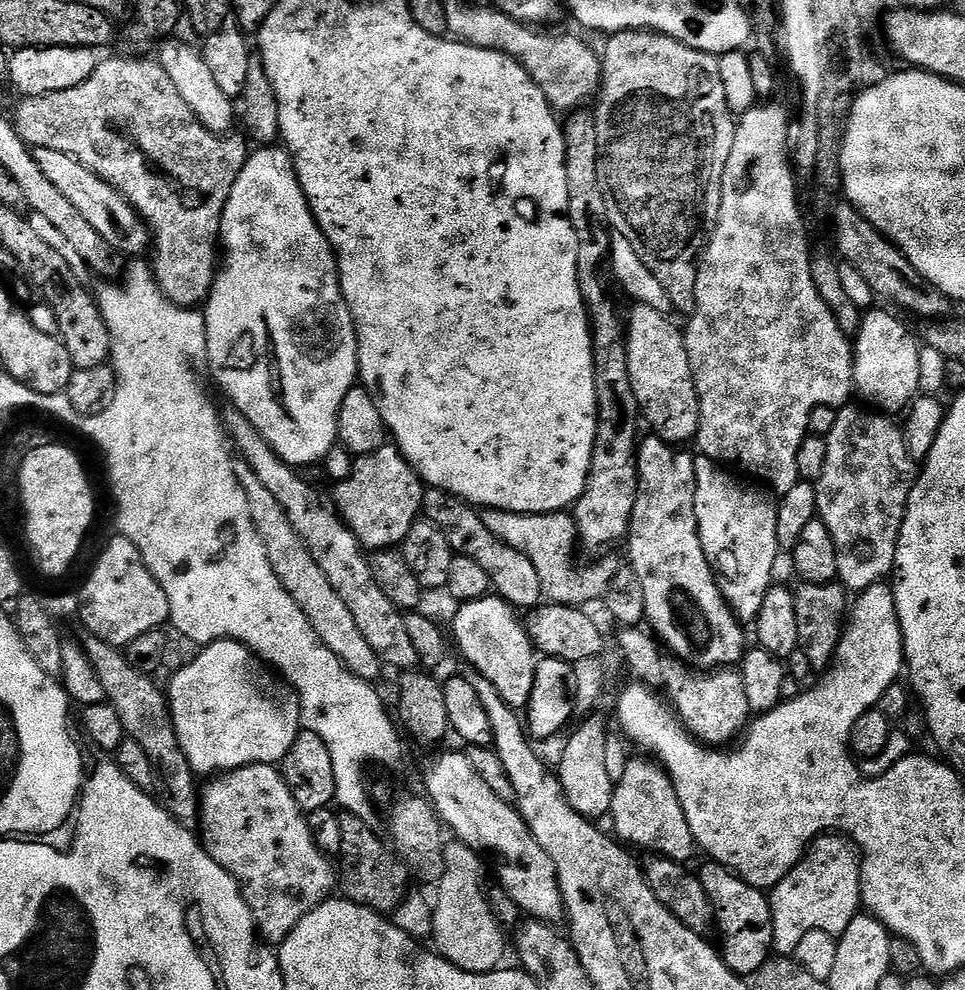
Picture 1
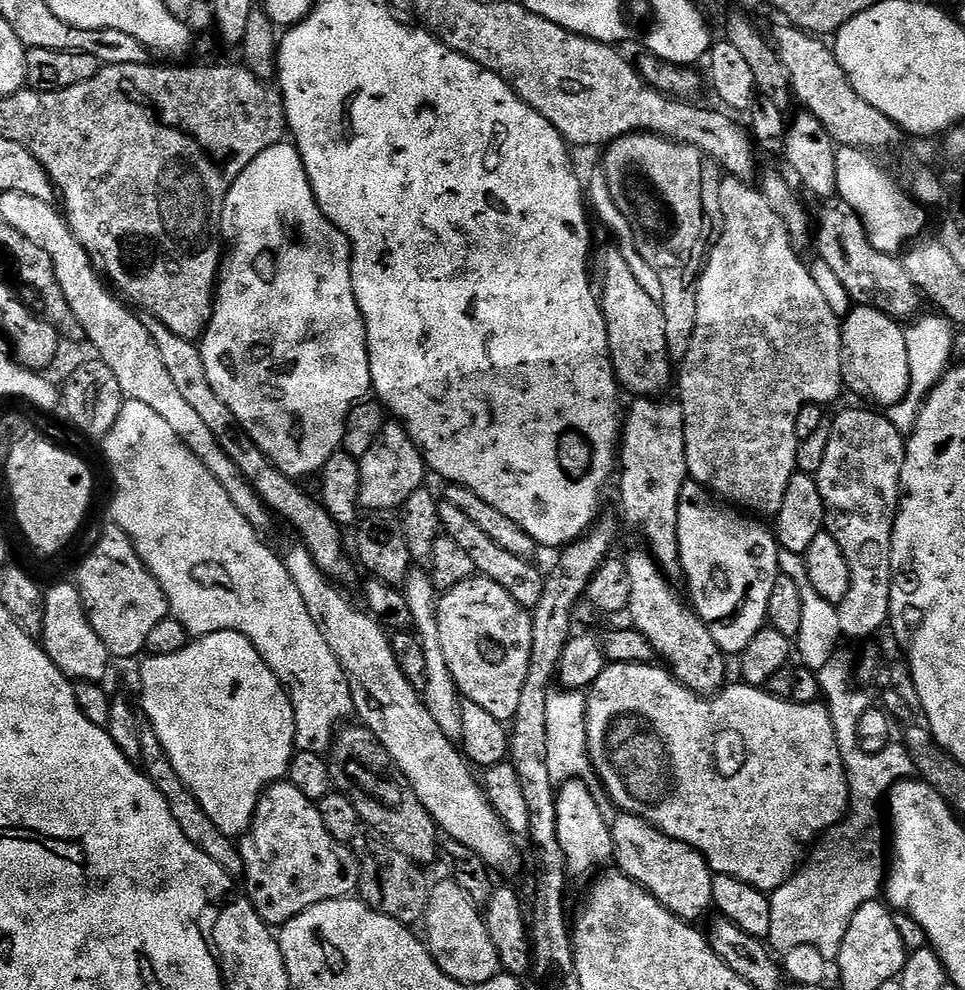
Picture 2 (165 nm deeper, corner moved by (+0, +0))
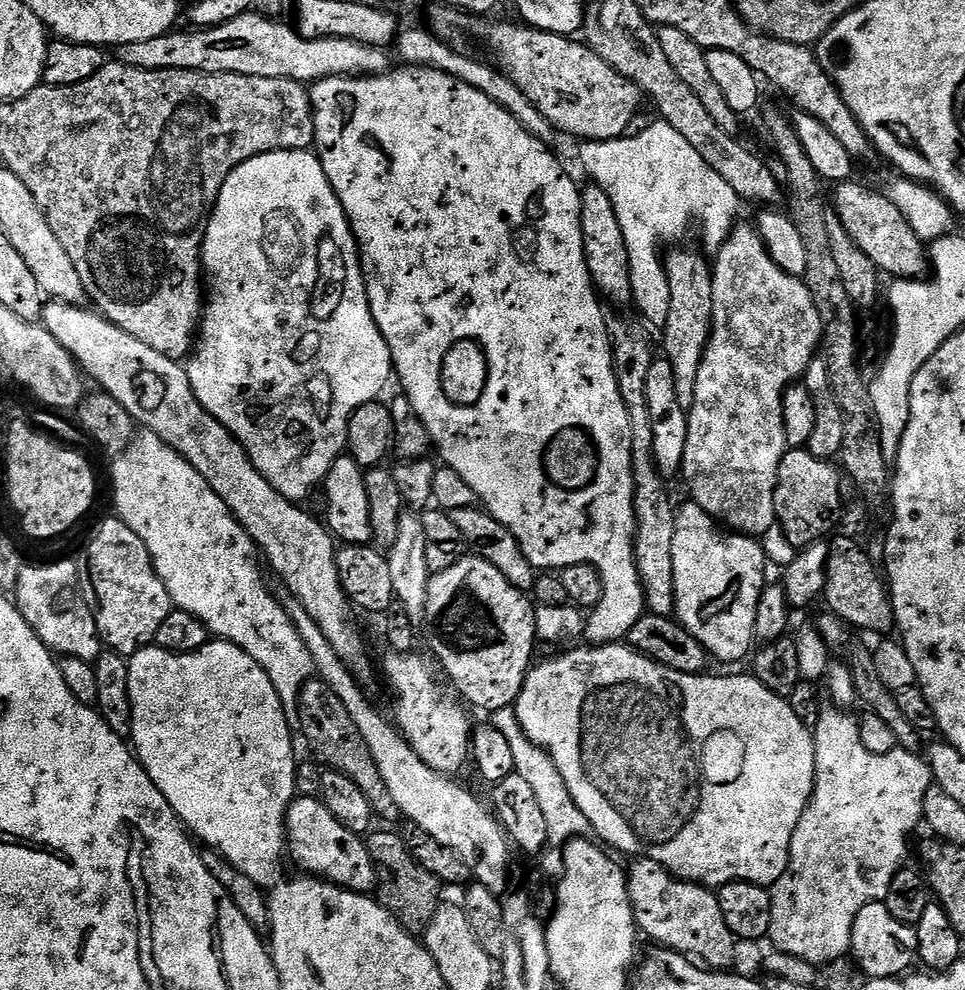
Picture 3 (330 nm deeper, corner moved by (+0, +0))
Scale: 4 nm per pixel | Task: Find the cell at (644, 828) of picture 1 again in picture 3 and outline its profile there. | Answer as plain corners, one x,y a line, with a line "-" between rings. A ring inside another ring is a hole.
636,858
630,864
626,875
637,929
643,935
645,932
653,945
683,952
685,956
703,962
709,969
731,969
736,960
738,941
722,918
719,895
711,887
673,876
653,860

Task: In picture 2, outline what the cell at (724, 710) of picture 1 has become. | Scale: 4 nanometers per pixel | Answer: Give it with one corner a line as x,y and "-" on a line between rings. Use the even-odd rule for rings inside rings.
640,548
623,557
630,578
627,615
632,616
631,627
644,635
655,649
657,657
682,686
699,696
709,697
719,692
729,679
728,664
724,661
727,660
726,653
718,646
718,642
714,642
714,634
710,634
708,625
701,622
700,615
689,607
685,597
680,597
672,589
673,581
664,575
651,552

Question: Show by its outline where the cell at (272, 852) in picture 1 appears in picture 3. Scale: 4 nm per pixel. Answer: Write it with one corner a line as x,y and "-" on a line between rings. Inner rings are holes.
297,795
295,806
284,817
286,852
301,868
301,873
312,878
323,878
327,883
350,891
368,894
376,886
376,868
368,853
368,845
357,833
350,831
330,810
323,800
314,796

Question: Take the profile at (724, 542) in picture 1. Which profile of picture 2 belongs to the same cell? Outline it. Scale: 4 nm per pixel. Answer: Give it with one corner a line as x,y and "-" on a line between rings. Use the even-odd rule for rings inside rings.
689,478
682,486
682,494
678,498
678,546
682,576
688,579
687,595
691,607
700,615
701,622
708,625
710,634
714,634
714,642
718,642
726,654
744,652
746,646
750,646
750,638
754,638
754,634
765,627
770,593
774,590
777,576
781,575
781,547
776,543
775,535
769,529
767,532
756,520
759,519
721,502
694,479

